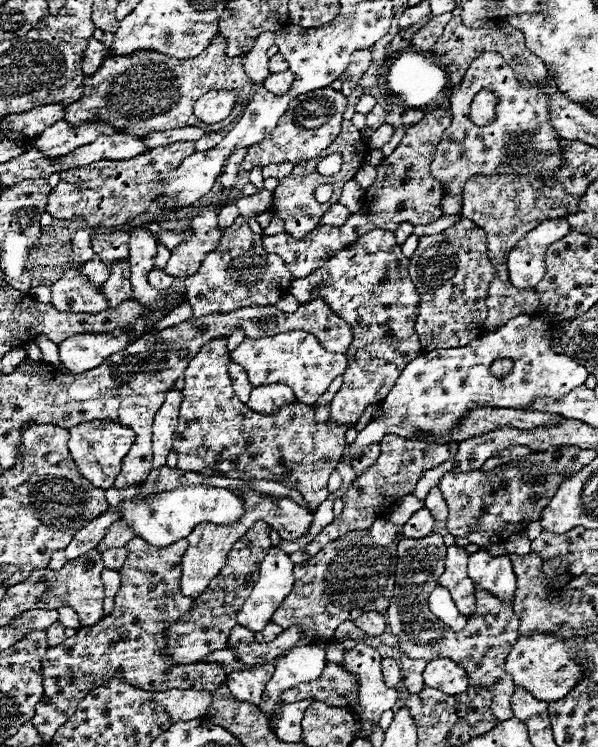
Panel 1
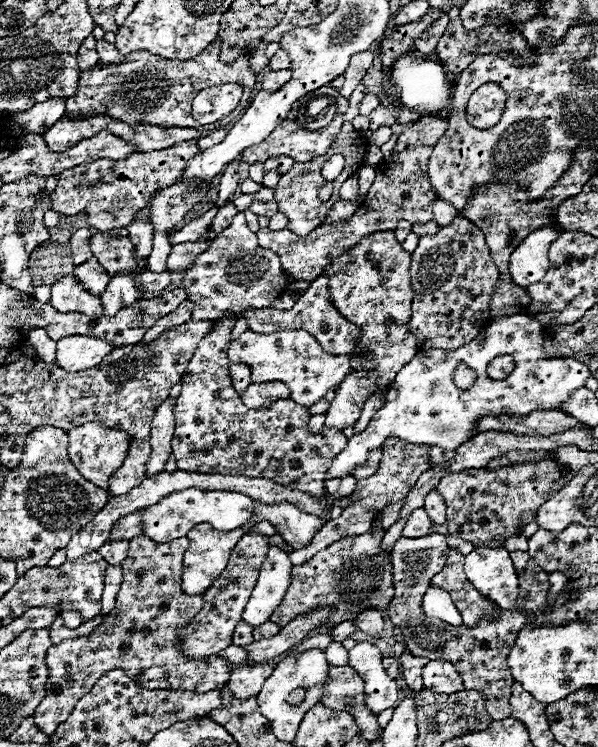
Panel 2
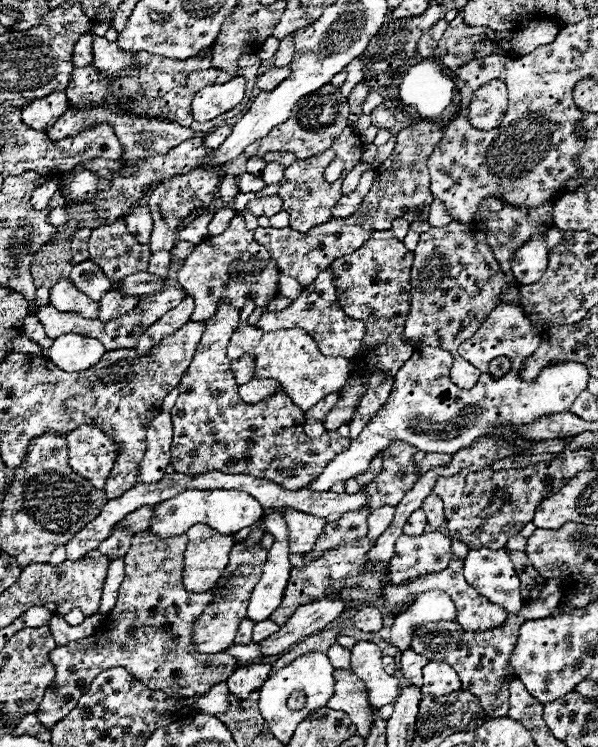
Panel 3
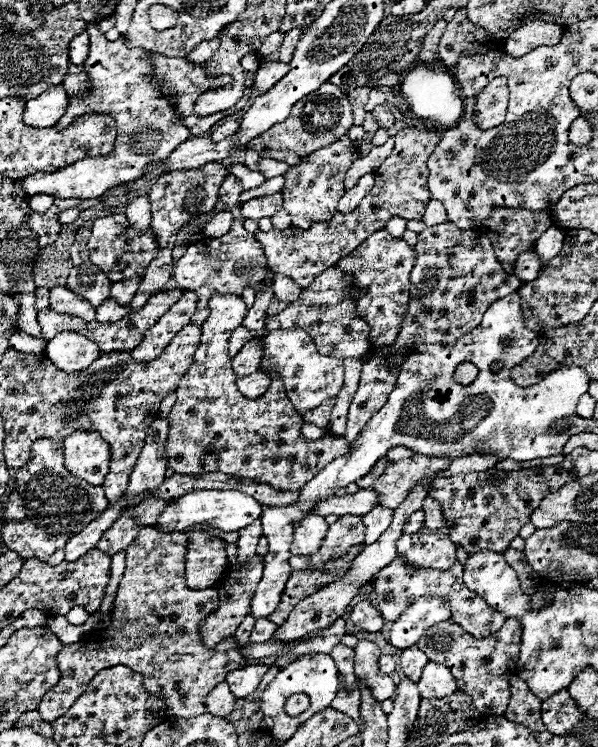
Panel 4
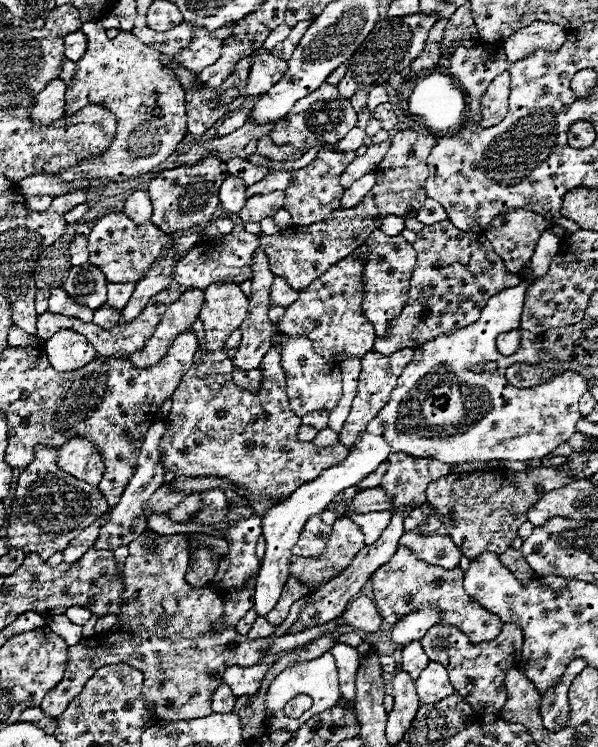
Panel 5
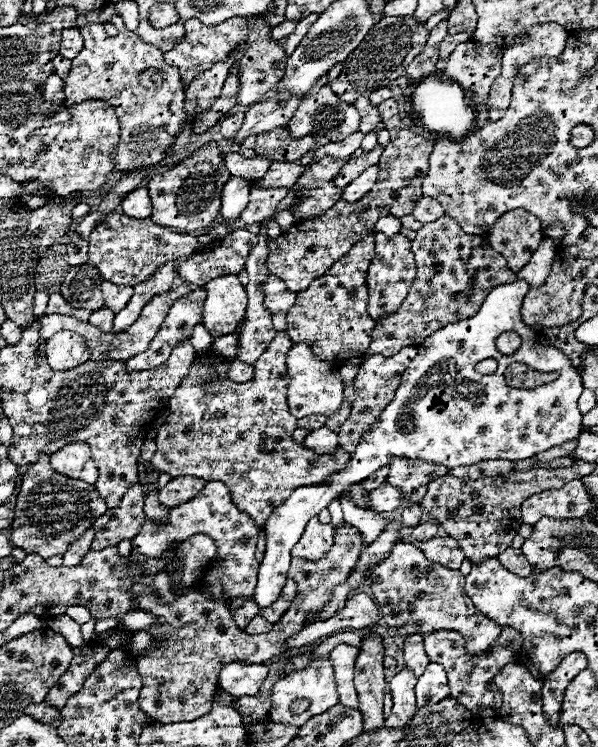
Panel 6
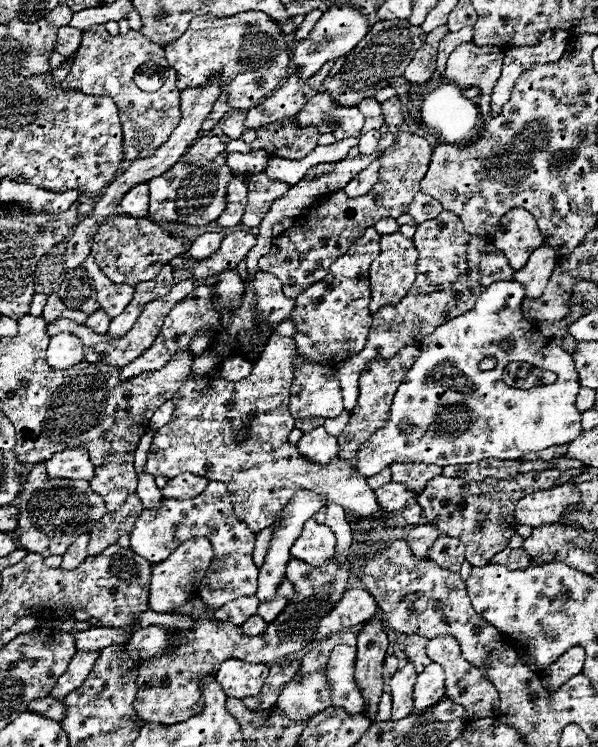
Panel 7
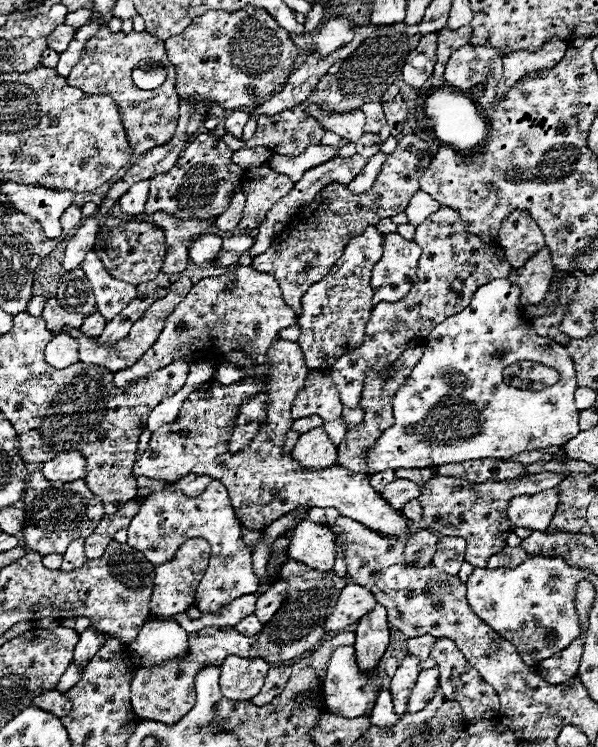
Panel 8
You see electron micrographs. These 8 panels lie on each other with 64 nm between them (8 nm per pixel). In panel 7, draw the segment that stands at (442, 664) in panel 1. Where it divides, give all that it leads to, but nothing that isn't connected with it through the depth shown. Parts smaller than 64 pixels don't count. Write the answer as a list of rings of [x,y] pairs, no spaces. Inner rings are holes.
[[[428,664],[428,668],[418,676],[416,688],[414,688],[414,708],[424,710],[434,706],[446,696],[446,684],[444,684],[444,668],[440,664]]]

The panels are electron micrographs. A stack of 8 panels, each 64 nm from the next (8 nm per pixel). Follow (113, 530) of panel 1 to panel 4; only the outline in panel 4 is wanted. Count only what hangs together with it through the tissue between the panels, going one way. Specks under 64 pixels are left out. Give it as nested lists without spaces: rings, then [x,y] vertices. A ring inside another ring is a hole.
[[[154,498],[144,500],[142,504],[138,504],[134,508],[132,518],[136,520],[138,526],[154,526],[156,518],[160,516],[162,508],[166,508],[166,504],[168,504],[168,500],[154,500]]]

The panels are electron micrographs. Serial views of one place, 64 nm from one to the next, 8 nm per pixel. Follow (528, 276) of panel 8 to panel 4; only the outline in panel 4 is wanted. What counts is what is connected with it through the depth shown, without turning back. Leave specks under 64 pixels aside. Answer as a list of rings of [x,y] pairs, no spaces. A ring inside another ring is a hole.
[[[556,226],[548,228],[548,230],[536,240],[536,250],[538,250],[544,266],[558,254],[558,248],[562,248],[562,240],[564,240],[564,232],[562,232],[560,228],[556,228]]]

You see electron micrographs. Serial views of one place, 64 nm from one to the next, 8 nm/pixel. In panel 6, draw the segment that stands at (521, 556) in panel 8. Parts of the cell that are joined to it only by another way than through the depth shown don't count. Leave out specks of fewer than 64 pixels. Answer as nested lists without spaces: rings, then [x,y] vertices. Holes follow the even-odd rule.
[[[506,548],[506,552],[502,552],[498,556],[500,564],[504,564],[510,572],[514,572],[516,576],[530,576],[532,574],[532,566],[528,564],[528,560],[524,558],[524,554],[516,548]]]

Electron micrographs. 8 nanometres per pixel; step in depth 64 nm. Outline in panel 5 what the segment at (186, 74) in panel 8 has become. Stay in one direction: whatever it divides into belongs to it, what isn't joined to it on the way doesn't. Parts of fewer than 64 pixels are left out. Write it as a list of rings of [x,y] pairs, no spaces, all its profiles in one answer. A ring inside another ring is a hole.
[[[224,26],[218,28],[218,32],[206,32],[202,28],[194,28],[194,40],[190,42],[188,48],[184,48],[178,56],[174,56],[174,60],[178,64],[182,64],[182,68],[192,70],[192,72],[200,72],[202,68],[214,64],[214,60],[218,60],[220,50],[222,50],[222,42],[228,40],[232,26]],[[254,50],[252,54],[252,70],[246,84],[246,96],[262,96],[262,92],[268,92],[286,72],[288,64],[286,60],[274,56],[266,50]]]

